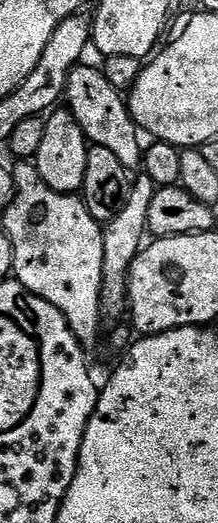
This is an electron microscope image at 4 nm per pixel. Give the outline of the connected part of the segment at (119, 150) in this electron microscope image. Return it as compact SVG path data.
M87 64L76 66L70 72L66 106L71 110L74 120L78 120L92 146L110 148L110 152L114 152L114 156L118 156L118 160L122 160L122 164L130 172L141 169L145 152L145 147L140 146L141 131L132 119L125 95L116 90L110 80L106 80L103 69L96 67L95 70Z

